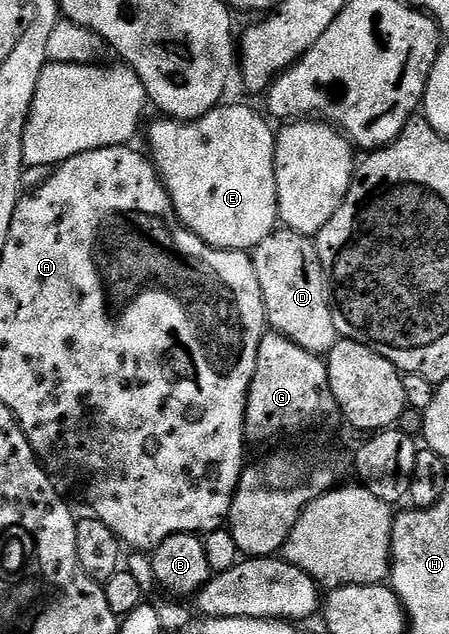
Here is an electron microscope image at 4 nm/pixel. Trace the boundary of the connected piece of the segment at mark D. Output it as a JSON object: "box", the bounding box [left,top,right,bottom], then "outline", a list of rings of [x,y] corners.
{"box":[252,228,338,356],"outline":[[[287,228],[273,230],[252,254],[252,263],[258,272],[262,288],[264,316],[273,331],[289,338],[306,352],[327,356],[334,348],[338,335],[332,315],[333,299],[324,266],[316,251],[315,241],[309,235],[296,234]]]}

